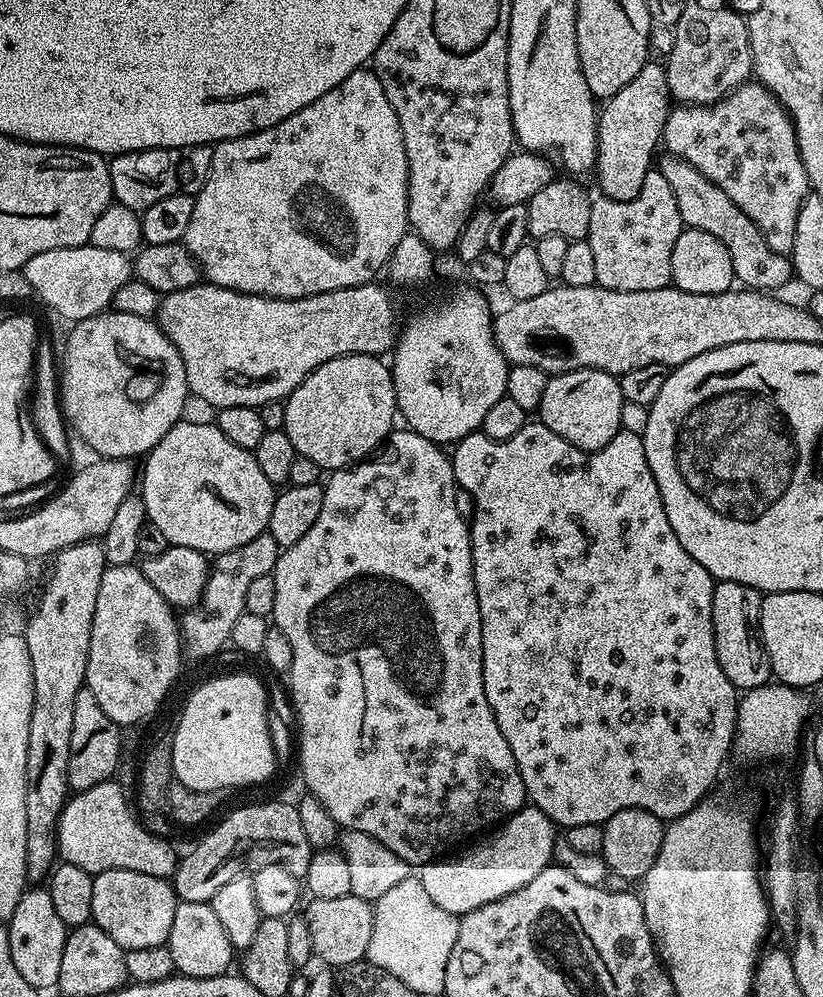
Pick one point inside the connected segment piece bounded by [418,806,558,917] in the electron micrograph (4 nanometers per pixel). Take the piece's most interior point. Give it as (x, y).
(524, 844)

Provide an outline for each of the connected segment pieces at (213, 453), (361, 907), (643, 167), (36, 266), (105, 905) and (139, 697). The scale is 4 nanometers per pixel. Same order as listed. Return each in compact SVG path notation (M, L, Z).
M215 423L175 424L166 438L162 438L162 442L158 442L158 446L148 453L143 464L144 481L139 481L138 492L148 515L147 523L158 526L158 530L166 534L169 545L190 546L190 550L219 554L246 546L250 538L258 538L258 534L266 531L270 510L274 510L278 495L277 489L270 478L262 474L255 455L242 446L234 446L234 442L230 442L230 438L226 438L226 434L222 434Z
M353 895L346 898L318 898L307 901L308 909L302 912L310 926L310 942L315 959L325 960L333 969L345 968L347 964L359 964L365 959L370 934L374 929L373 905Z
M649 62L618 90L608 100L603 101L602 107L598 112L596 121L596 166L594 177L600 183L600 192L612 200L629 200L638 194L642 188L642 178L653 171L654 161L657 159L658 151L664 139L664 127L668 121L670 111L670 93L668 90L668 70L663 63L655 64Z
M87 243L77 248L59 248L34 254L22 269L26 282L30 282L35 299L53 308L67 322L85 320L105 311L114 294L133 279L134 264L125 253L118 250L98 250Z
M106 870L93 875L94 906L91 923L97 924L118 946L125 950L142 950L145 946L162 946L170 938L176 891L163 876L138 874L138 870Z
M135 563L105 567L98 602L94 602L94 622L90 630L90 654L86 666L86 687L98 698L98 706L121 726L136 724L152 716L168 696L172 683L180 676L181 649L178 647L178 616L146 582L146 574Z

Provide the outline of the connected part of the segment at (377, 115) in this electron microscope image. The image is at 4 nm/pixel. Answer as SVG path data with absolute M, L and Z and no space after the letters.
M360 67L350 74L334 90L322 94L310 106L302 106L290 118L281 124L270 126L261 132L252 132L248 136L239 136L233 140L222 140L214 147L214 162L210 162L210 178L206 186L194 198L194 214L190 214L190 226L182 241L186 250L200 265L203 279L210 284L223 288L232 288L236 292L248 292L252 296L273 296L283 300L306 298L323 292L342 290L359 284L371 284L376 276L392 259L398 242L409 231L408 226L408 163L406 146L402 142L402 126L398 126L398 114L382 90L382 82L375 71Z

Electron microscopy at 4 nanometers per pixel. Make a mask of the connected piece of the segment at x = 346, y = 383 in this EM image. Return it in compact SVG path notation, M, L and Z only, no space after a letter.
M354 354L318 366L288 395L283 430L294 442L297 456L310 458L321 470L335 470L375 453L372 451L389 439L392 419L397 416L391 367L381 357Z

